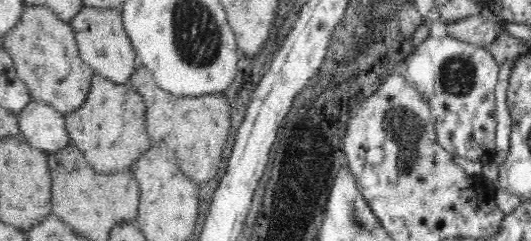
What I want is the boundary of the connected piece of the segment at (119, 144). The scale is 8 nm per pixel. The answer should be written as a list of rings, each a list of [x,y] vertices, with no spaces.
[[[93,74],[90,80],[90,88],[87,90],[86,100],[71,112],[63,114],[67,135],[78,150],[82,151],[85,160],[98,173],[122,172],[130,169],[130,160],[135,160],[134,156],[146,152],[150,148],[152,140],[148,135],[146,126],[146,105],[142,95],[139,95],[128,84],[116,84],[103,76]]]

